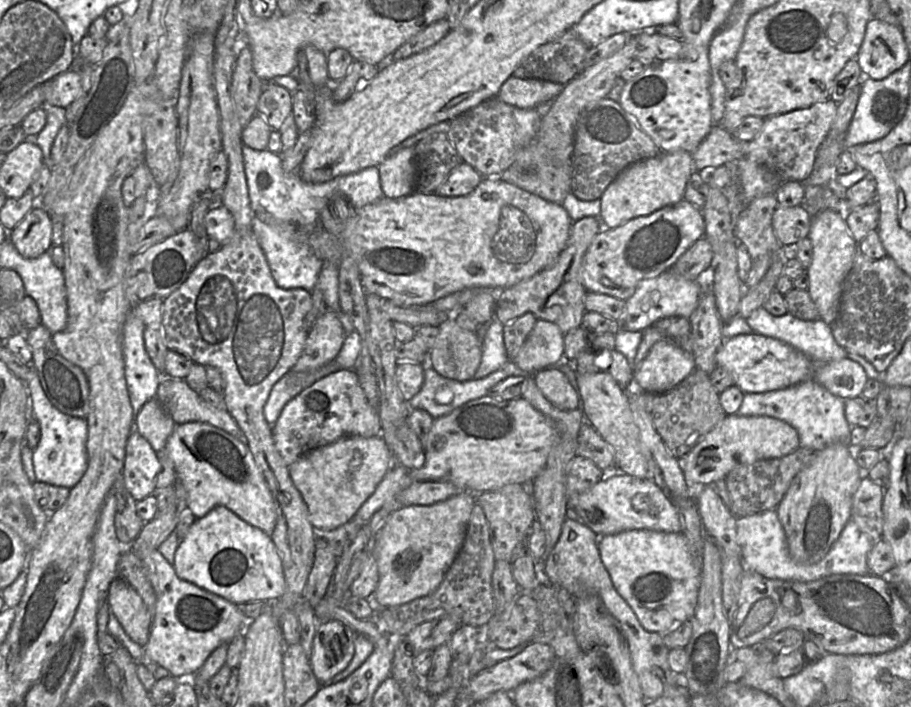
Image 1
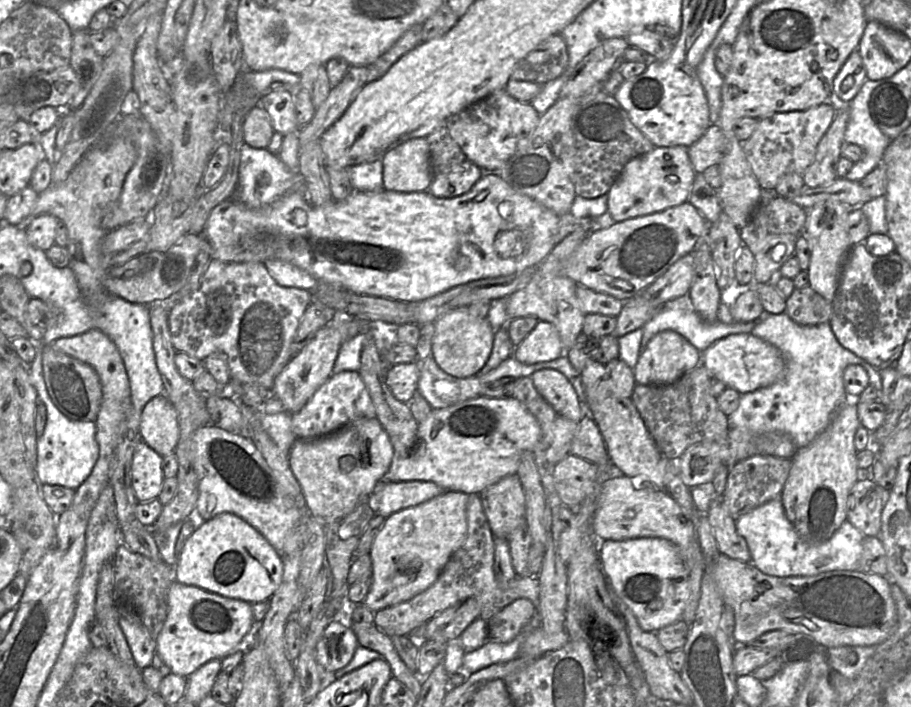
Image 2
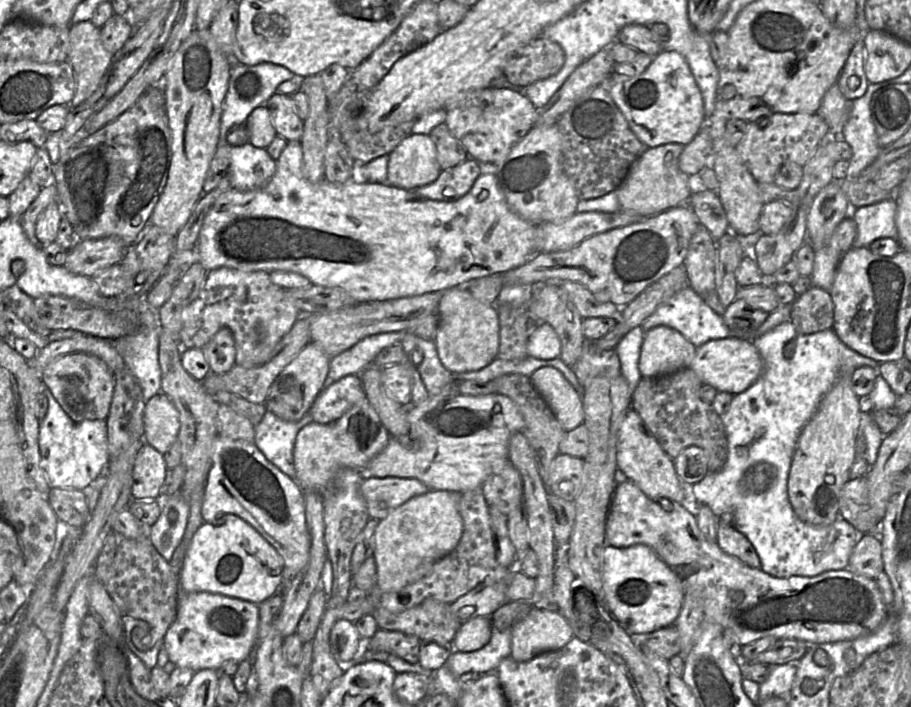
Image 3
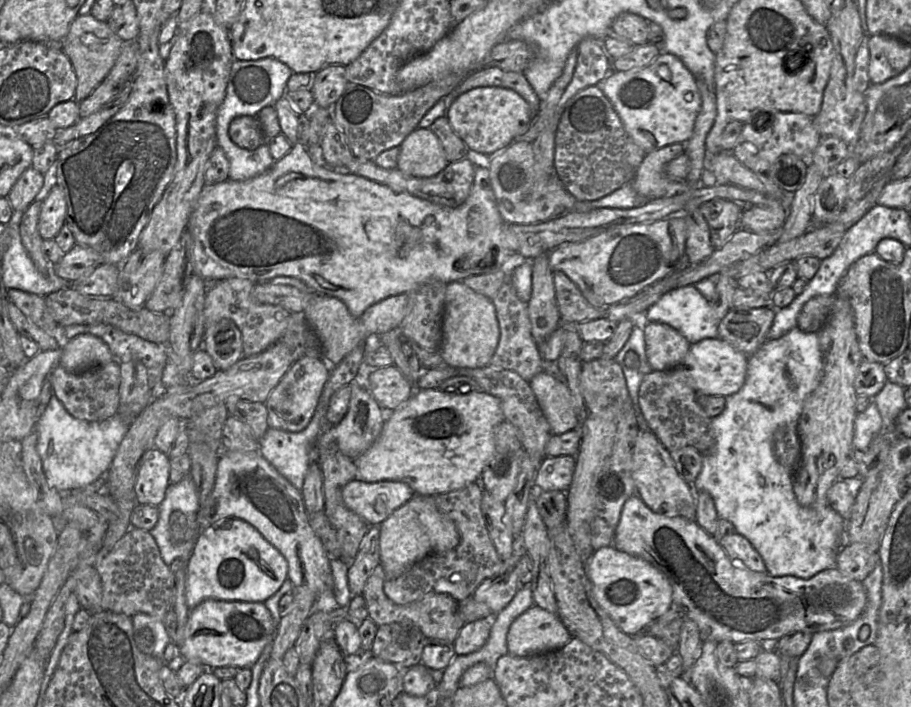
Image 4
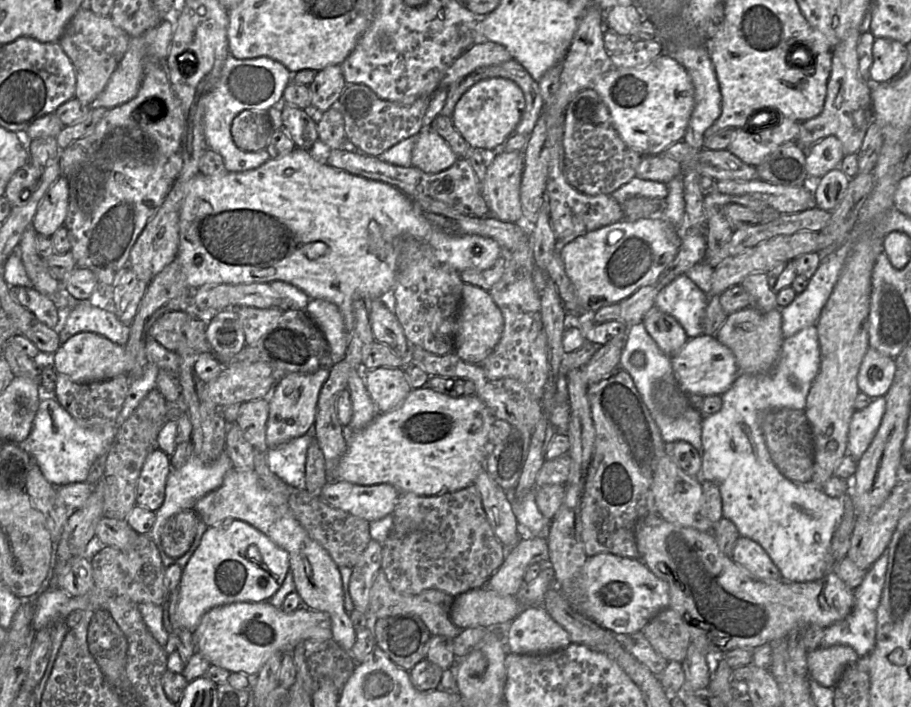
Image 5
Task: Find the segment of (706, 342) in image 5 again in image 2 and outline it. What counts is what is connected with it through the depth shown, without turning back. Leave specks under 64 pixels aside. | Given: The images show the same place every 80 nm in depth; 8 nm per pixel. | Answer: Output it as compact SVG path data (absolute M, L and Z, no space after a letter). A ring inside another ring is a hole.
M751 333L729 335L713 343L701 353L701 365L711 374L721 380L728 388L735 389L741 395L767 387L777 381L785 368L785 361L781 351L771 343L764 341Z

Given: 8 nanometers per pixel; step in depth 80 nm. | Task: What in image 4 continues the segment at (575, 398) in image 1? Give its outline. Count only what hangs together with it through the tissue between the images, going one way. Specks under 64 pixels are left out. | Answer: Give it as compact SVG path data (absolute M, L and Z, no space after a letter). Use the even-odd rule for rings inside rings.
M545 371L535 375L529 384L551 426L553 435L567 433L580 425L580 418L566 384Z

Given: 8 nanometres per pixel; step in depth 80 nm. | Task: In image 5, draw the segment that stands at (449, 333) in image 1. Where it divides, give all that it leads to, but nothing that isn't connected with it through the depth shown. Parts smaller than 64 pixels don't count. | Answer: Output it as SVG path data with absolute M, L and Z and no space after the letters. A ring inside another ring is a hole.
M464 283L461 304L456 319L453 353L467 363L480 364L493 352L498 344L503 326L502 314L489 292L473 284Z

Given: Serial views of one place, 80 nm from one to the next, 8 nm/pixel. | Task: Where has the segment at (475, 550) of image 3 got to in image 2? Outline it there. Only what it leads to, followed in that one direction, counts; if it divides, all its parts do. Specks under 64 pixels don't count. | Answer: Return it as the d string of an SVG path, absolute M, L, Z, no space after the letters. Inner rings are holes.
M469 494L466 519L468 527L466 540L451 556L437 580L410 600L374 612L374 624L389 637L408 636L442 611L470 597L480 601L479 617L486 621L519 598L531 600L538 608L541 587L537 576L517 575L508 584L499 584L497 581L494 573L495 537L488 523L480 494Z

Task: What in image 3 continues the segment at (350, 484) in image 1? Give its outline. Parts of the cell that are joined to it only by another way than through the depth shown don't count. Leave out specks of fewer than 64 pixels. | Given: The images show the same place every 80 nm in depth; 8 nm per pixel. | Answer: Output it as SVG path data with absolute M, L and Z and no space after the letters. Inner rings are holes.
M367 399L353 406L333 423L321 425L311 422L300 430L295 440L295 480L304 493L315 490L325 495L340 469L347 467L364 470L385 449L389 439L387 429Z

